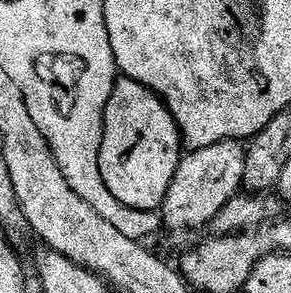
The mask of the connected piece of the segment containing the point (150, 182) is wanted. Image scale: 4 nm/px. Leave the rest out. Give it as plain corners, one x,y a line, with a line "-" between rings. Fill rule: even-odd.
120,76
113,87
113,95
109,95
109,103
105,107
103,116
99,166
101,167
101,179
105,179
105,187
109,187
109,191
113,191
113,195
121,199
121,203
125,203
125,207
133,207
146,213
158,210
163,204
169,183
173,183
173,175
179,166
180,156
179,128
173,115
167,109
166,103
152,89
147,89
133,79

